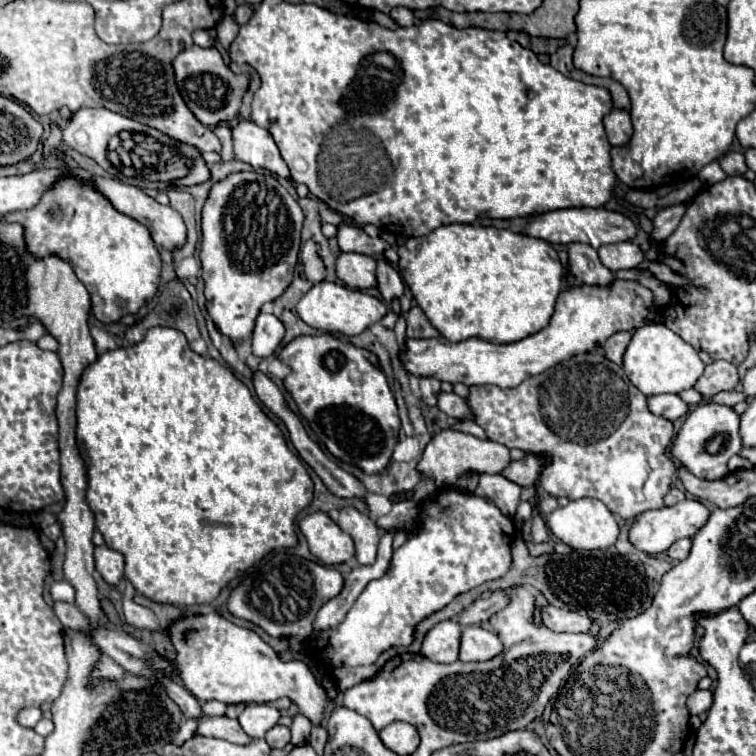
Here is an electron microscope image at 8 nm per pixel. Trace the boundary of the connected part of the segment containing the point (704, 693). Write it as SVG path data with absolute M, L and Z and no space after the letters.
M696 690L690 698L688 698L688 710L690 714L702 714L706 712L714 702L714 694L712 690Z

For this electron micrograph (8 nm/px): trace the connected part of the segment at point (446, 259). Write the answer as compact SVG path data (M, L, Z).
M440 226L428 236L408 238L398 246L398 256L398 272L410 286L416 304L430 318L432 326L450 342L460 342L472 336L498 344L522 340L548 324L562 288L564 268L550 242L494 226Z

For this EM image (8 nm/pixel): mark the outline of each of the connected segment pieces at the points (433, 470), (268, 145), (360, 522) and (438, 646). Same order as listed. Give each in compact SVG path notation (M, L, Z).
M440 430L434 434L434 438L424 448L424 454L416 466L416 470L422 474L422 478L430 478L436 482L438 488L452 486L462 474L466 472L486 472L486 474L498 474L510 464L508 448L492 442L492 440L478 440L472 434L458 432L458 430Z
M240 120L232 126L234 156L254 168L266 168L282 178L290 178L290 170L280 158L280 152L270 138L270 132L254 124L252 120Z
M354 506L340 510L338 526L352 536L356 544L356 560L360 564L372 564L376 560L376 550L380 540L378 526L366 514L358 512Z
M454 620L440 622L430 630L430 634L426 634L420 654L440 664L456 662L458 650L460 650L460 636L462 636L462 630L458 622Z

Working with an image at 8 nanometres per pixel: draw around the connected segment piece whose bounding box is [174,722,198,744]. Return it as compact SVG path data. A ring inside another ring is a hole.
M182 722L182 726L180 726L174 742L176 744L182 744L186 738L190 738L196 732L196 728L198 728L198 722Z

